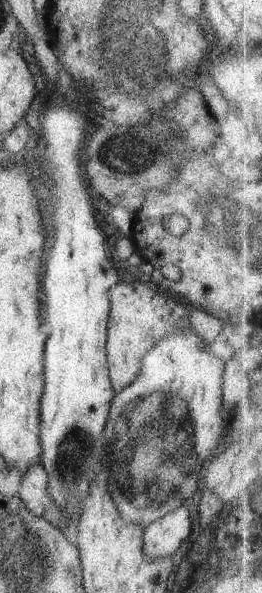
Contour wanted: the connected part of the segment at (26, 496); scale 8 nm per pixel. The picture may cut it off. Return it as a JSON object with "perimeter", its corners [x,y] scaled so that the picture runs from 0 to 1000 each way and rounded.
{"perimeter":[[[149,781],[118,782],[76,799],[69,813],[69,838],[88,845],[103,860],[134,870],[164,874],[183,882],[225,890],[263,909],[290,917],[290,890],[267,882],[252,884],[233,875],[229,860],[206,852],[198,841],[176,831],[179,804]]]}

